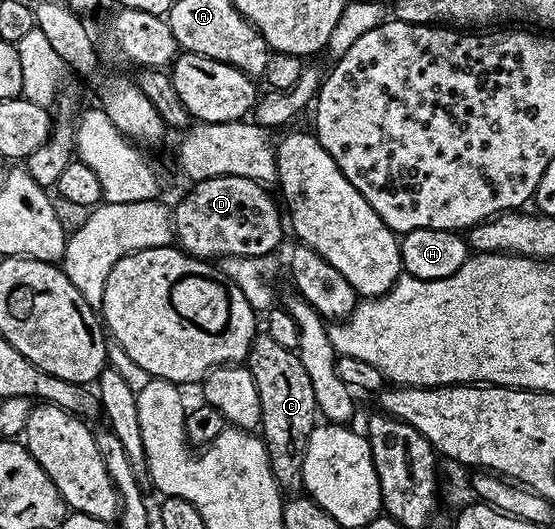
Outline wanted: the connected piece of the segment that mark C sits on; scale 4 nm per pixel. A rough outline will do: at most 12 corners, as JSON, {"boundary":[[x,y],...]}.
{"boundary":[[253,337],[268,464],[284,493],[303,487],[319,423],[292,348]]}

